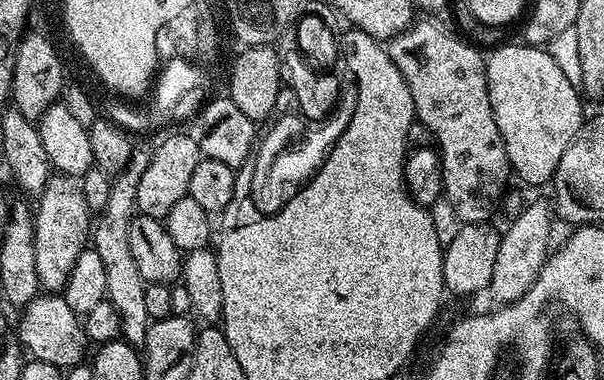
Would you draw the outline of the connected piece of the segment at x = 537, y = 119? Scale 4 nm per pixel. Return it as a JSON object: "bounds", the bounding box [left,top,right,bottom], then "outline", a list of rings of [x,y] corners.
{"bounds":[486,41,584,187],"outline":[[[522,41],[508,43],[493,48],[486,59],[488,97],[496,117],[496,129],[500,129],[506,146],[511,172],[538,187],[553,180],[564,149],[568,149],[582,128],[584,99],[576,84],[564,77],[560,65],[552,61],[549,50]]]}

